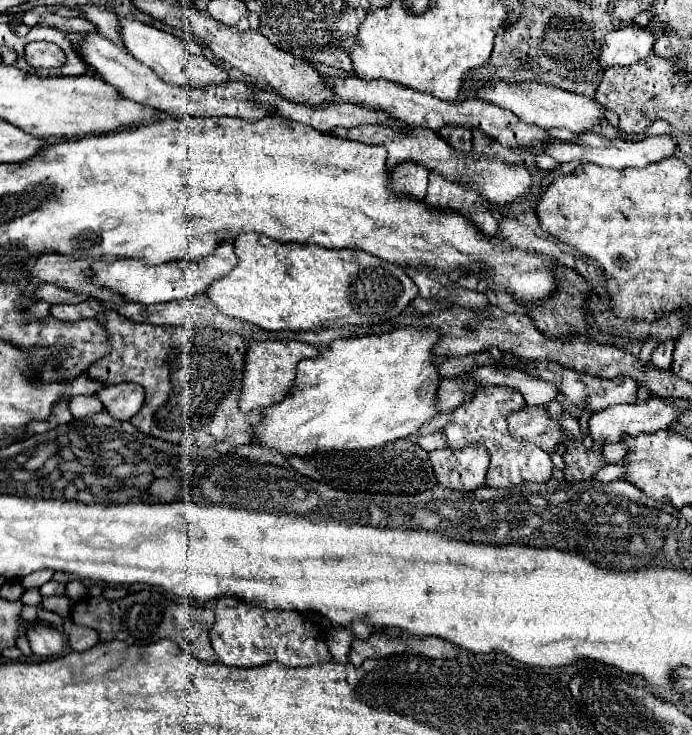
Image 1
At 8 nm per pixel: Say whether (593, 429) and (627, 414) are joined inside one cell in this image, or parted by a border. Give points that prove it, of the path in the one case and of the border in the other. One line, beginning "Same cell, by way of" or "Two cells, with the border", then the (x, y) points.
Same cell, by way of (610, 418)

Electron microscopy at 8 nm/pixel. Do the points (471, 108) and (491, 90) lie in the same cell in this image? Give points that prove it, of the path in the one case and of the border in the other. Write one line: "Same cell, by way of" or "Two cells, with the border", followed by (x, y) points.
Two cells, with the border (471, 97), (497, 105), (502, 109), (507, 109), (516, 115), (520, 121), (530, 125), (537, 125), (546, 130)

